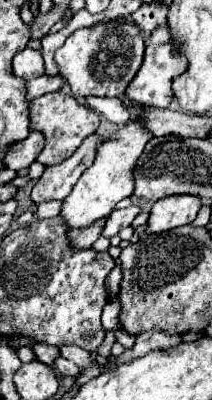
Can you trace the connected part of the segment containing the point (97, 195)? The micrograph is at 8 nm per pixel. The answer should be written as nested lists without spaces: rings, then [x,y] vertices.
[[[129,123],[99,145],[95,163],[79,177],[73,191],[63,199],[59,215],[63,217],[63,223],[67,225],[67,229],[89,227],[95,221],[109,217],[121,199],[131,197],[133,187],[135,187],[135,183],[131,179],[131,169],[133,169],[135,161],[139,159],[139,153],[143,153],[145,143],[151,137],[153,135],[149,131],[145,131],[139,123]]]

